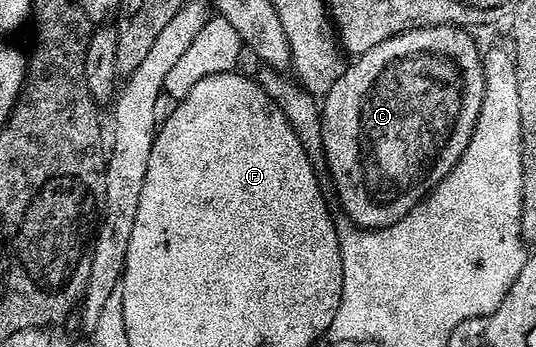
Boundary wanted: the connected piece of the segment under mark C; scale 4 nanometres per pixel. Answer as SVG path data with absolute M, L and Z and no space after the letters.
M436 24L432 28L411 28L400 32L396 36L378 42L370 50L351 61L352 65L345 67L340 76L330 86L328 92L323 93L320 117L322 118L322 142L319 147L324 151L324 160L328 163L328 172L332 175L332 184L336 187L336 196L340 199L343 215L352 221L353 225L365 230L385 228L398 222L415 205L419 204L436 183L453 168L458 158L466 150L476 125L476 119L482 106L484 97L484 66L482 52L476 49L476 44L467 36L465 29L450 24Z

